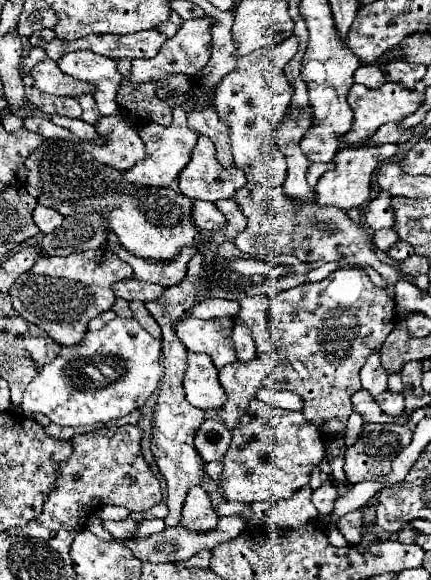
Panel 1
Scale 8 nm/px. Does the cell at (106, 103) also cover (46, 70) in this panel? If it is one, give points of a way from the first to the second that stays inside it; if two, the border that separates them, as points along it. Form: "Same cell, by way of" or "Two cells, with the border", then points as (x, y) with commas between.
Two cells, with the border (57, 62), (57, 67), (63, 73), (79, 81), (93, 82), (96, 87), (94, 96)

